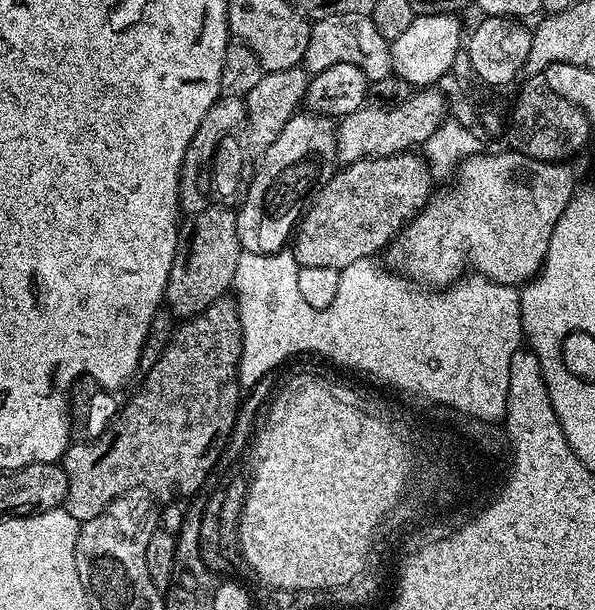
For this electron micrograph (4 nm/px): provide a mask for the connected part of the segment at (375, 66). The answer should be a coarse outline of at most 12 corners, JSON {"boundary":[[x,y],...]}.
{"boundary":[[372,16],[310,24],[304,68],[355,63],[371,83],[393,73]]}

